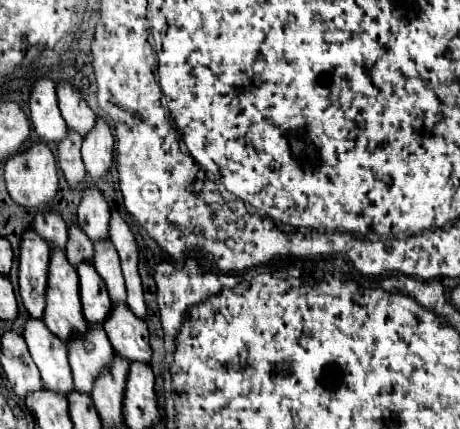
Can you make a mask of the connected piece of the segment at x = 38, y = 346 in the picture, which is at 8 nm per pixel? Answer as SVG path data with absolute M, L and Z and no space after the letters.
M30 318L24 328L24 340L30 348L34 364L40 370L44 388L68 396L74 390L74 382L64 342L60 342L54 334L48 334L44 322L34 322L34 318Z

